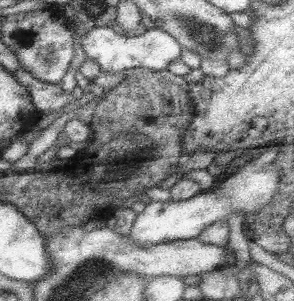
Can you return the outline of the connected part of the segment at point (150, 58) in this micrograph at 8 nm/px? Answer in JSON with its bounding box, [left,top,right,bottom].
[78,26,182,72]

